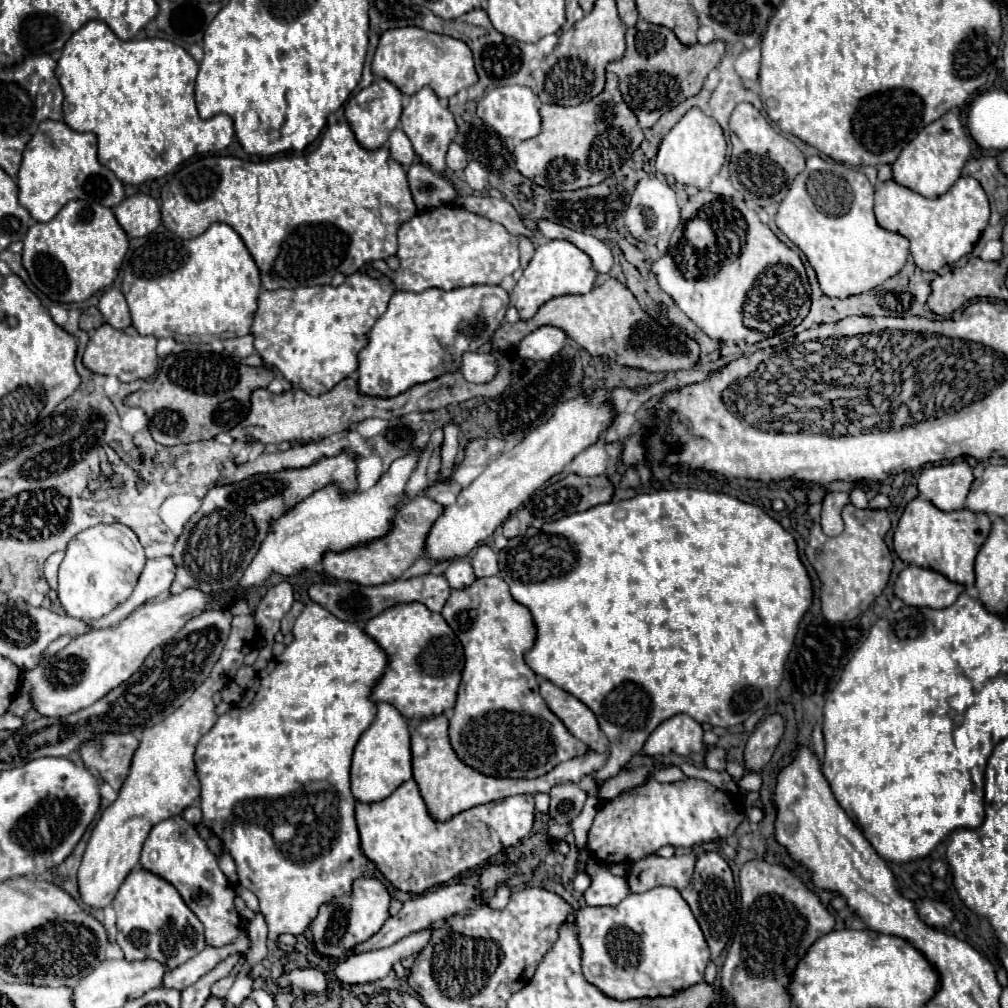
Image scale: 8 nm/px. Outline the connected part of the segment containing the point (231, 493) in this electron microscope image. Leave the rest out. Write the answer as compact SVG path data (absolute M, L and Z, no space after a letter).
M340 452L330 458L320 458L316 464L306 468L288 468L274 474L256 474L242 482L216 486L212 488L198 512L184 526L182 536L178 538L172 558L176 564L176 578L170 588L172 594L182 592L184 588L200 588L214 594L210 608L224 610L234 598L220 596L222 590L238 588L238 580L258 552L258 546L266 538L268 526L272 520L280 518L294 504L310 496L312 492L324 488L326 484L336 482L346 492L356 492L356 456L350 452Z

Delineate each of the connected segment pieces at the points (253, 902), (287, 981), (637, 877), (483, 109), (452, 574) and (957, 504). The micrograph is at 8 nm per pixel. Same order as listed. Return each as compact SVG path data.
M236 884L234 888L236 888L236 894L246 902L246 906L248 906L252 912L258 912L258 898L256 898L248 888L242 888L240 884Z
M316 968L294 970L290 974L282 974L278 978L278 986L282 986L282 988L284 986L298 986L308 992L322 992L326 988L326 974Z
M652 854L640 858L632 862L626 870L630 892L646 892L656 886L672 886L676 890L682 890L692 878L694 862L694 854L680 854L672 858Z
M498 86L486 92L478 102L478 118L492 126L500 136L510 136L514 140L528 140L540 134L540 114L538 114L538 96L526 86Z
M452 560L452 564L444 572L444 576L446 576L450 588L466 588L476 580L472 564L466 560Z
M966 460L928 466L918 478L918 492L938 510L952 512L964 508L972 480L972 468Z

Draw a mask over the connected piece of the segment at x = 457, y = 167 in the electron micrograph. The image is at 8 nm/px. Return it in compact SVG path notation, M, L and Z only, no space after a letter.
M452 142L452 144L450 144L450 148L448 148L446 164L448 164L448 168L450 168L450 170L454 170L454 172L464 170L464 168L466 168L466 164L468 164L464 150L462 150L458 144L454 144L454 142Z

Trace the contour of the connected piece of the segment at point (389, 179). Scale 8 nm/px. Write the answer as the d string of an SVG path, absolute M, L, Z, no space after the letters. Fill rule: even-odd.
M338 122L338 124L328 126L326 132L324 132L324 136L322 136L322 140L320 140L320 146L312 154L306 154L306 156L280 156L280 158L272 158L272 160L266 160L266 162L244 162L244 160L232 158L232 156L218 156L218 158L216 156L204 156L204 158L198 160L198 164L196 164L196 160L192 160L186 166L182 166L176 172L176 176L162 188L160 200L162 200L162 206L160 206L162 224L166 226L166 230L174 232L178 238L188 240L188 238L200 236L214 222L224 222L224 224L232 226L238 232L238 236L244 240L248 252L252 254L256 266L260 268L260 278L262 278L262 288L264 290L300 288L300 286L322 286L322 284L330 284L330 280L338 272L344 274L344 276L350 276L350 274L358 272L370 260L378 260L378 258L386 260L386 258L394 256L396 250L398 250L398 242L396 242L398 228L416 214L416 204L414 204L410 188L408 188L408 180L406 180L404 168L396 160L390 158L390 152L386 148L364 150L356 142L354 132L350 130L350 126L346 122Z

